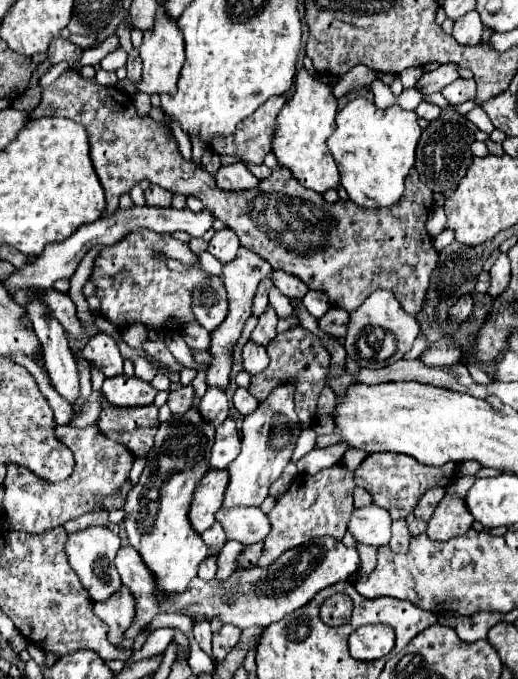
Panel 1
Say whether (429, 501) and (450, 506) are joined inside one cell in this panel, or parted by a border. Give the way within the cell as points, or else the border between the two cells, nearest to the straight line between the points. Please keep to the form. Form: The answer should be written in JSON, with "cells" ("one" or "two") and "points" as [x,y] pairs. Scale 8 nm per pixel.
{"cells":"two","points":[[427,523],[434,515],[438,504],[445,495]]}

